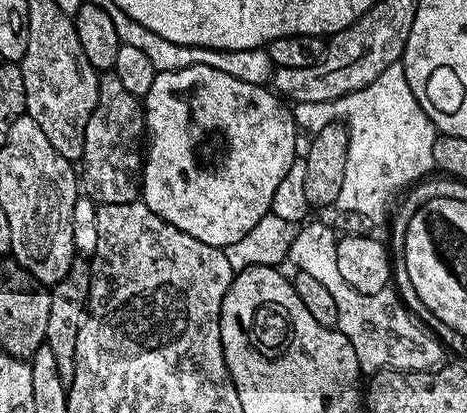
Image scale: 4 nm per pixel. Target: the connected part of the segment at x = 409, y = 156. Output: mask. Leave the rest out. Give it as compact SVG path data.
M401 63L385 69L368 87L325 102L324 109L335 113L348 131L348 163L336 202L344 212L378 221L391 212L394 196L401 189L409 190L435 172L436 130L420 103L416 103Z

